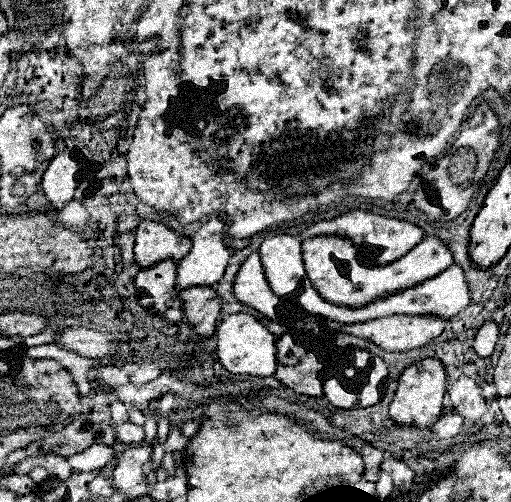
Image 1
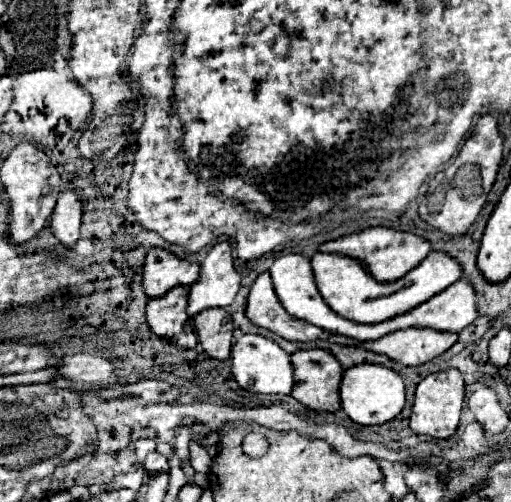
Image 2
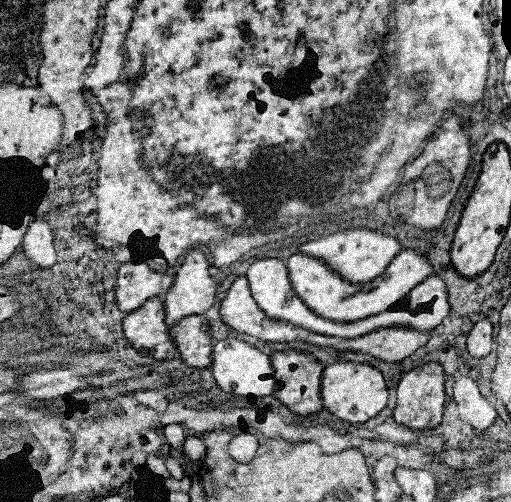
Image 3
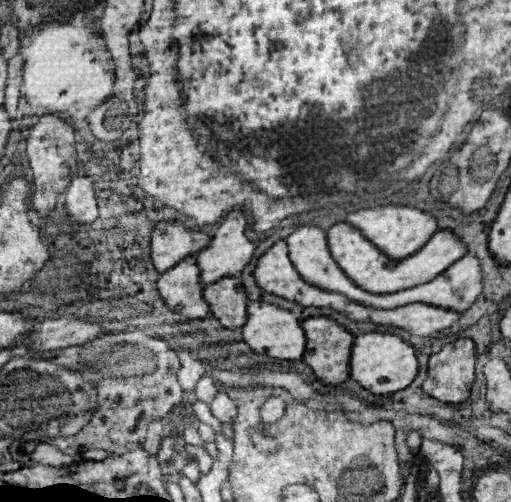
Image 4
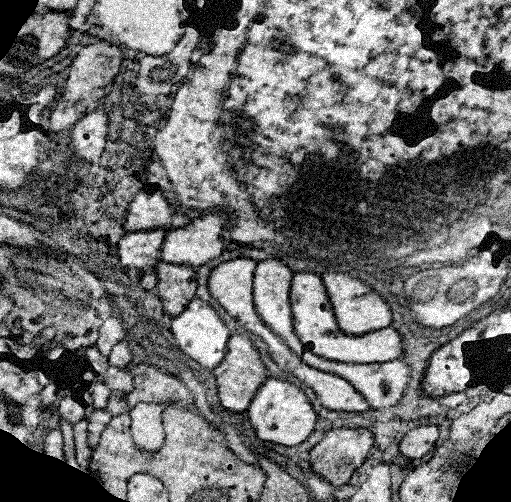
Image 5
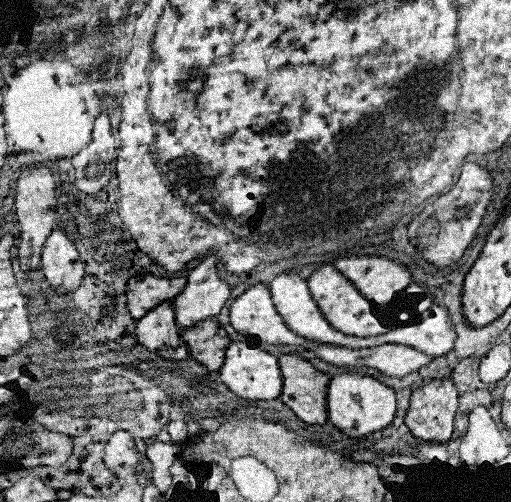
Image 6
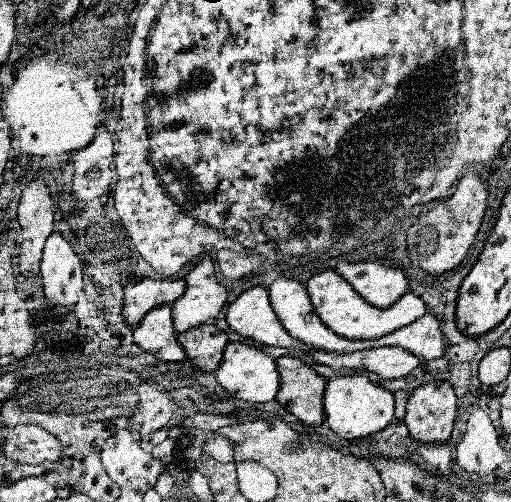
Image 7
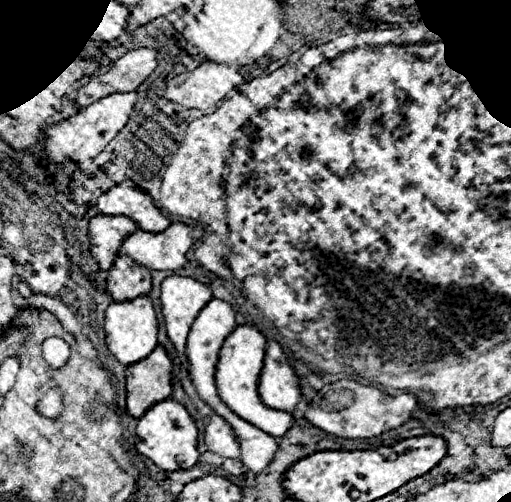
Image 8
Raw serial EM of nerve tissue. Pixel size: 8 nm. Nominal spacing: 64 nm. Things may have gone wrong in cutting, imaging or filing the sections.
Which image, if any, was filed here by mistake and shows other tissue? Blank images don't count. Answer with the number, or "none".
none

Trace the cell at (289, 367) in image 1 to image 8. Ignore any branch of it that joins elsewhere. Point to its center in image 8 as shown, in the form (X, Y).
(148, 382)

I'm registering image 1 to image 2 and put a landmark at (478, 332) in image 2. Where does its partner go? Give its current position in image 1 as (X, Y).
(462, 327)

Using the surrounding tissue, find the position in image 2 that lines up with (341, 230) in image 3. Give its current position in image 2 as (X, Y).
(367, 235)

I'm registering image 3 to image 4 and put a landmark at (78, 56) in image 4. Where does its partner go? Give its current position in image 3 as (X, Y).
(25, 109)

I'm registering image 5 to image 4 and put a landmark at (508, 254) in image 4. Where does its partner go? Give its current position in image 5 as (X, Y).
(447, 376)

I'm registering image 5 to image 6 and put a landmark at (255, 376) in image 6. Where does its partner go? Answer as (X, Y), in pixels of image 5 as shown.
(199, 339)

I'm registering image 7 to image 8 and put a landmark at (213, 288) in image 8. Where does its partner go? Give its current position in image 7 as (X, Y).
(260, 284)

